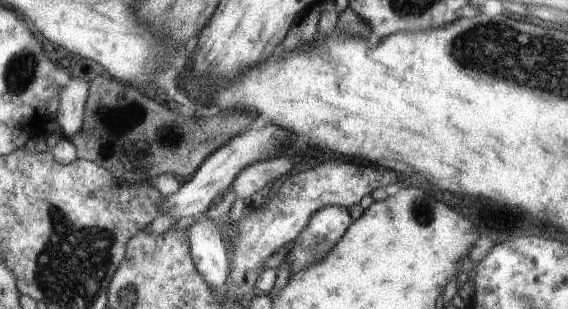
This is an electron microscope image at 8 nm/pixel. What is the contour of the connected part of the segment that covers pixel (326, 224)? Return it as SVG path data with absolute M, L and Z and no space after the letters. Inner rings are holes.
M324 206L314 212L284 256L284 262L288 262L291 268L289 278L321 262L349 226L351 216L346 208Z

